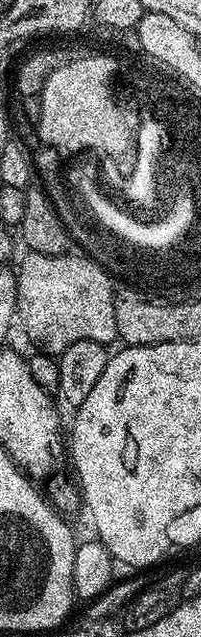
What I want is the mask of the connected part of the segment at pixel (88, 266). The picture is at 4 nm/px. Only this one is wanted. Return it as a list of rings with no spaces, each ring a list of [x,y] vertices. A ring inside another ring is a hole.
[[[27,251],[22,265],[16,268],[18,283],[18,307],[16,320],[26,331],[26,336],[35,345],[35,349],[47,354],[60,354],[72,346],[72,342],[100,342],[110,346],[118,340],[116,330],[116,306],[114,294],[116,291],[115,281],[106,269],[91,260],[85,254],[67,254],[65,256],[53,256],[52,254],[40,254],[39,252]]]

